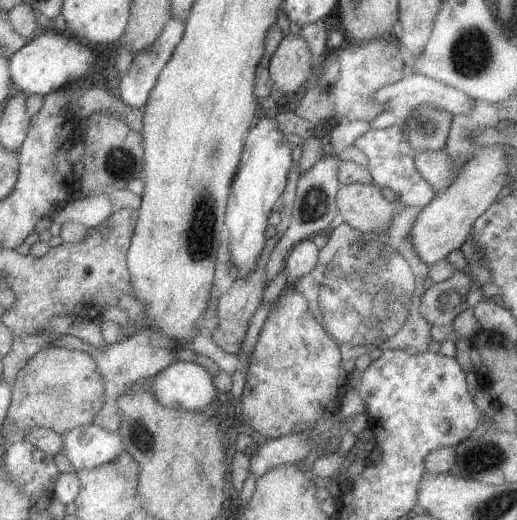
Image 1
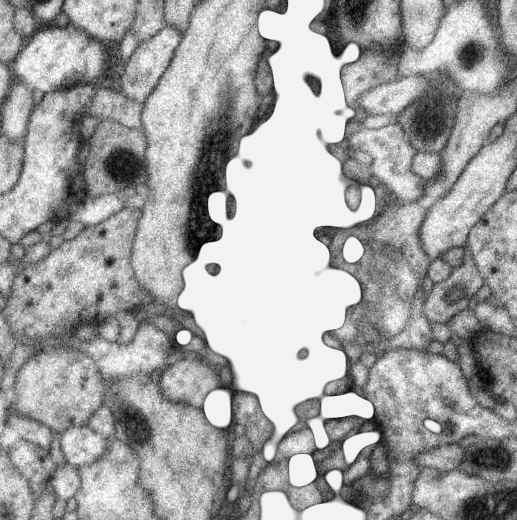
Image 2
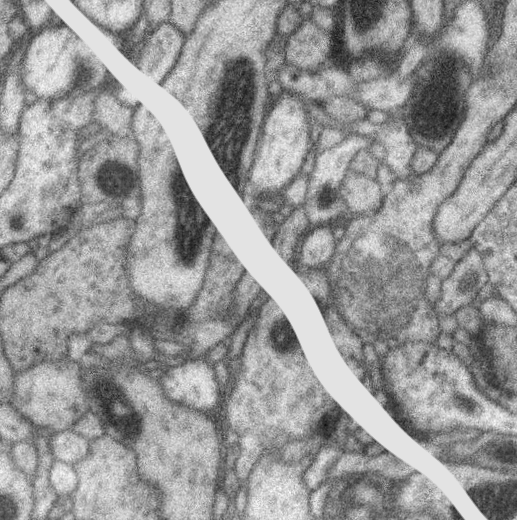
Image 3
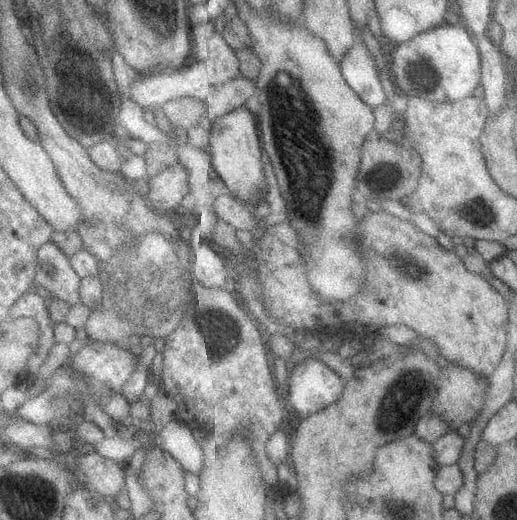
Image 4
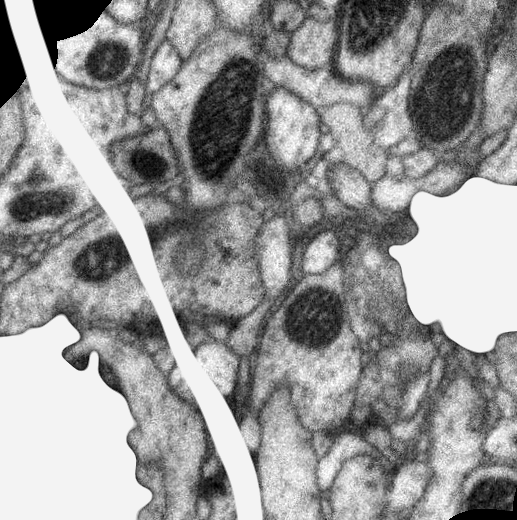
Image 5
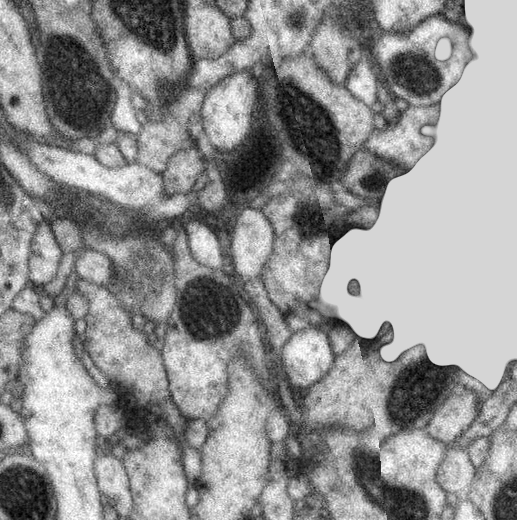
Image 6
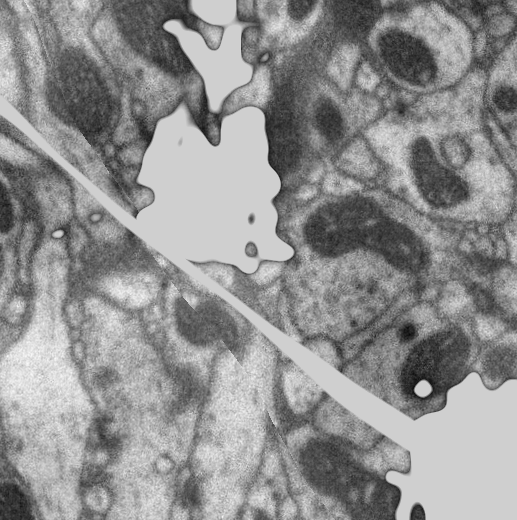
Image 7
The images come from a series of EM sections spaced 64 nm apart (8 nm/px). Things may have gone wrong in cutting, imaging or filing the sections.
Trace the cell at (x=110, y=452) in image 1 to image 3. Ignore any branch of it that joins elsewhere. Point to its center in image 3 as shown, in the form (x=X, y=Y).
(x=69, y=446)

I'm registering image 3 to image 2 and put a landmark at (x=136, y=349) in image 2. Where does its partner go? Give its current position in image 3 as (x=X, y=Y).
(x=128, y=356)

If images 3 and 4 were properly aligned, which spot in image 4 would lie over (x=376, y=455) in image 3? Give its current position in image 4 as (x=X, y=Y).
(x=132, y=437)

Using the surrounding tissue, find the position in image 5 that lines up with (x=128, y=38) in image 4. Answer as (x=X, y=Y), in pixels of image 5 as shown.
(x=398, y=45)

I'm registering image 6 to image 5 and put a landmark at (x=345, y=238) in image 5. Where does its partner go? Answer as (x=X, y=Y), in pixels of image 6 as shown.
(x=178, y=230)

